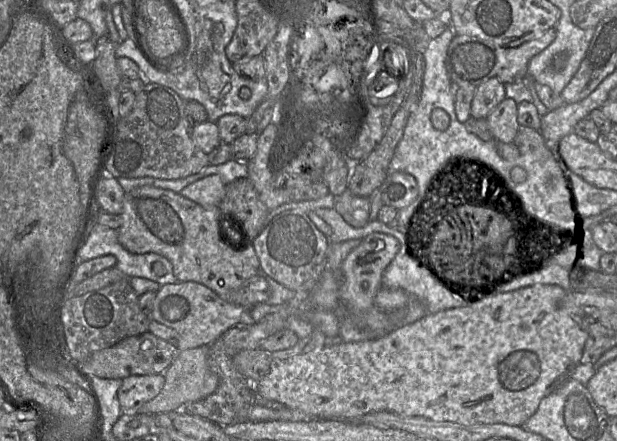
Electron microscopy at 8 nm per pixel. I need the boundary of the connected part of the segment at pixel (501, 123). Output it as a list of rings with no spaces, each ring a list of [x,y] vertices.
[[[506,97],[485,118],[492,137],[496,141],[511,143],[517,134],[518,104]]]

